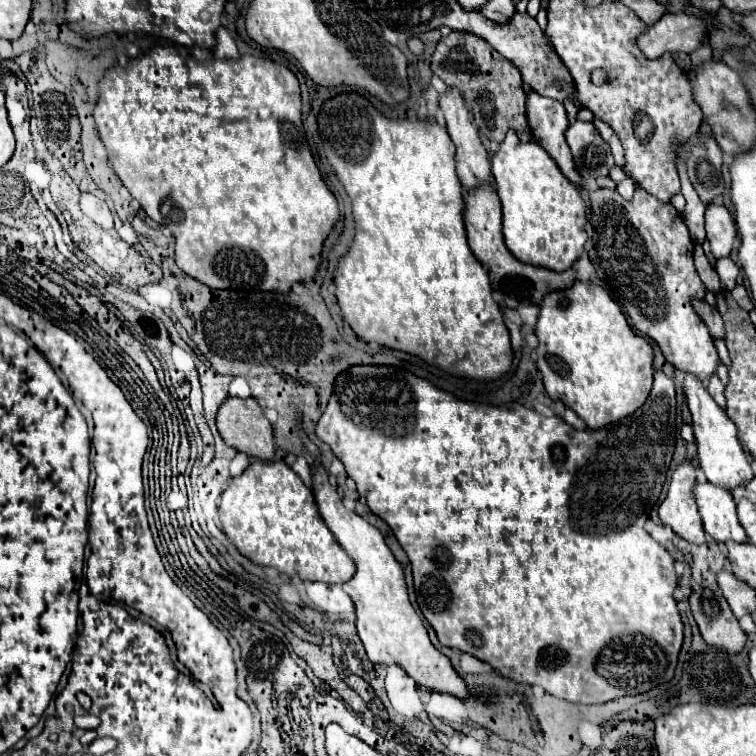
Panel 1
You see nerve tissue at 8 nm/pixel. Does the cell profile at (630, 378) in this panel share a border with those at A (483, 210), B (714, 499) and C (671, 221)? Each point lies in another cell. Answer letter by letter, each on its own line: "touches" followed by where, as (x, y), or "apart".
A: touches (556, 290)
B: apart
C: touches (625, 314)

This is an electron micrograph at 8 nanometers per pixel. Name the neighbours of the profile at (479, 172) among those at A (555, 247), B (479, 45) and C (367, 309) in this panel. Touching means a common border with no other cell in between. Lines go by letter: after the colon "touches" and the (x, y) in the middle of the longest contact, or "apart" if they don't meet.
A: touches (490, 167)
B: touches (468, 107)
C: touches (454, 153)

